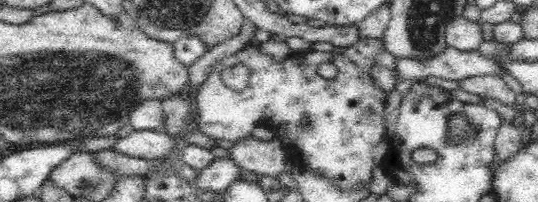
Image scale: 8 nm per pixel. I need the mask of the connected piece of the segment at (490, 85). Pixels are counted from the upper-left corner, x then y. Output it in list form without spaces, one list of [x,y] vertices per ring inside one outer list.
[[[478,75],[460,81],[461,90],[482,98],[500,101],[502,105],[513,106],[516,93],[498,75]]]

